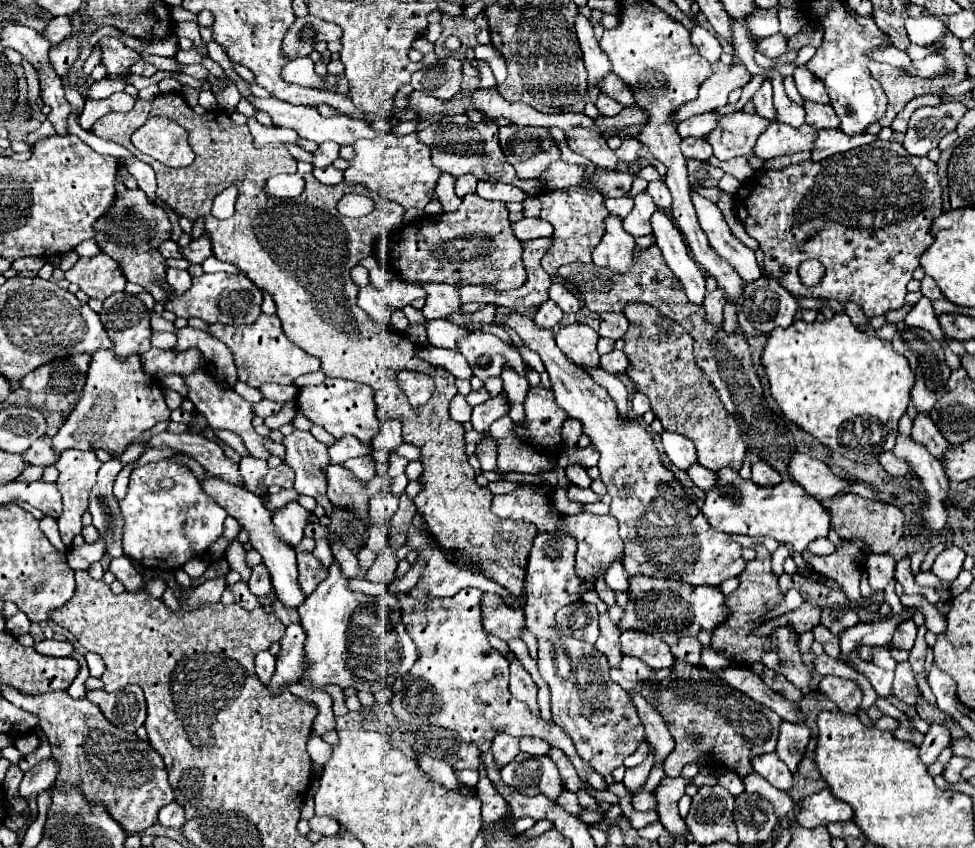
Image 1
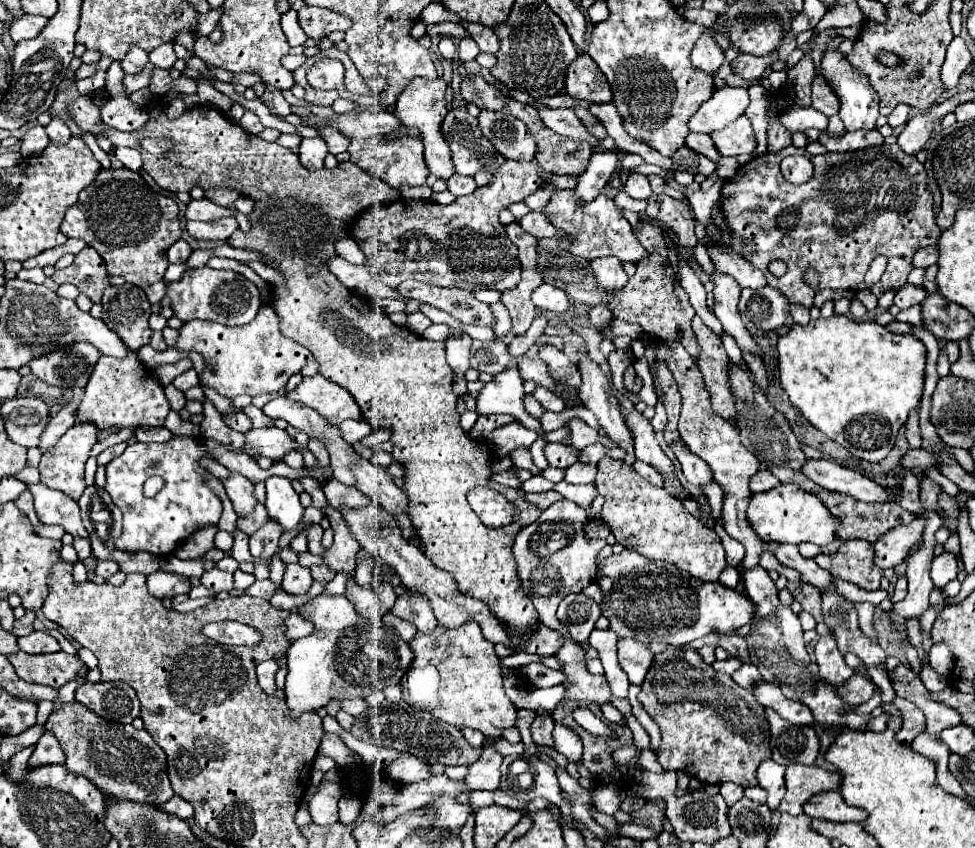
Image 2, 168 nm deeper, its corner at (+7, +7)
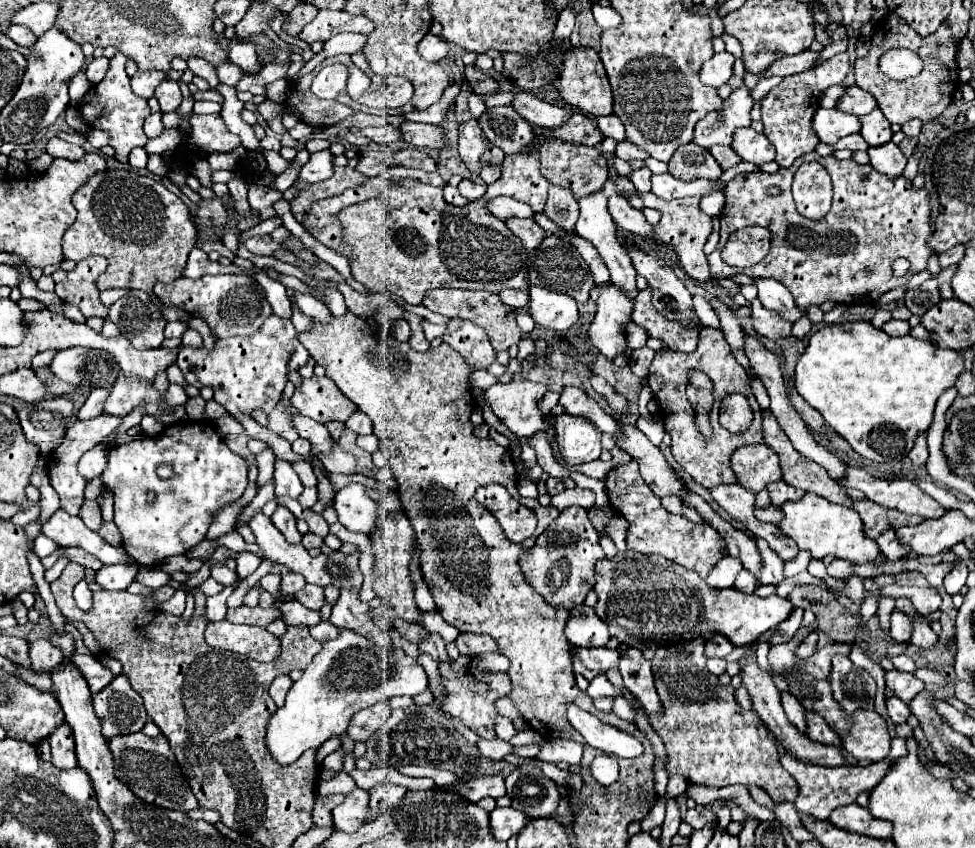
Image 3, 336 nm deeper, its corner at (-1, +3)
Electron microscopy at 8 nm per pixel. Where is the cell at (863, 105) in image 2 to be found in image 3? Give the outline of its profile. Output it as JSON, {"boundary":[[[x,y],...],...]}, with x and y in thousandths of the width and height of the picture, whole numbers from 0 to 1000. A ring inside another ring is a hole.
{"boundary":[[[901,126],[896,131],[892,131],[890,136],[884,136],[882,143],[884,143],[882,159],[890,166],[890,171],[898,173],[898,171],[907,171],[915,164],[913,145],[909,143],[909,138],[905,136],[905,131]]]}

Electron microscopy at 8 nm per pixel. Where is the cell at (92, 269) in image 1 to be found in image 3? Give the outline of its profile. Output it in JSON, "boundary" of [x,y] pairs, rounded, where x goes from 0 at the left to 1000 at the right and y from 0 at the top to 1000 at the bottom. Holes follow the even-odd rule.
{"boundary":[[[92,301],[84,305],[78,317],[70,322],[64,334],[57,334],[57,348],[64,355],[74,355],[82,362],[86,374],[101,371],[105,376],[111,374],[111,362],[103,355],[103,343],[98,338],[101,327],[109,320],[111,308],[101,301]]]}

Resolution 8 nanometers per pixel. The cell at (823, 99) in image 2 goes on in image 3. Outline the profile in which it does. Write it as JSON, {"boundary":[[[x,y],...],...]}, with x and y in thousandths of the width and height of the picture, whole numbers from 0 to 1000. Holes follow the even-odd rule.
{"boundary":[[[872,100],[866,105],[866,112],[864,117],[857,121],[857,129],[864,131],[864,133],[874,133],[874,136],[888,136],[892,133],[896,126],[898,126],[898,117],[882,105],[880,100]]]}

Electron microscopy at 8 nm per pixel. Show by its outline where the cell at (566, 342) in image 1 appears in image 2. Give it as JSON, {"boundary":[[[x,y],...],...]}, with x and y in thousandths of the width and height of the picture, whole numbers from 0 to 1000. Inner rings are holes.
{"boundary":[[[595,419],[593,435],[597,442],[597,454],[595,454],[593,466],[599,480],[603,480],[613,492],[617,508],[634,527],[642,532],[640,544],[644,548],[650,548],[652,544],[650,518],[646,515],[646,508],[642,506],[642,499],[638,496],[638,489],[634,487],[634,471],[630,468],[630,461],[626,459],[626,449],[603,419]]]}

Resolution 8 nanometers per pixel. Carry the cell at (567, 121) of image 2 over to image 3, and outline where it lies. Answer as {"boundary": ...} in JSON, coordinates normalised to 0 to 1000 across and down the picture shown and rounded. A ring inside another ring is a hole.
{"boundary":[[[529,110],[527,119],[525,119],[525,126],[546,147],[550,150],[564,150],[564,152],[570,152],[570,150],[576,150],[583,140],[585,140],[585,133],[583,129],[578,126],[570,126],[570,124],[564,124],[544,110]]]}

